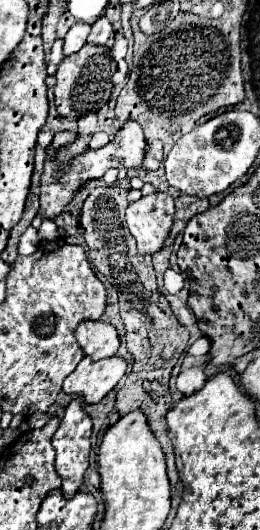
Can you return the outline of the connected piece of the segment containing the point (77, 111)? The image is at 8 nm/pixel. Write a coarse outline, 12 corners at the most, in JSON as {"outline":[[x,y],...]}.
{"outline":[[86,44],[56,70],[58,114],[78,120],[110,100],[116,62]]}

